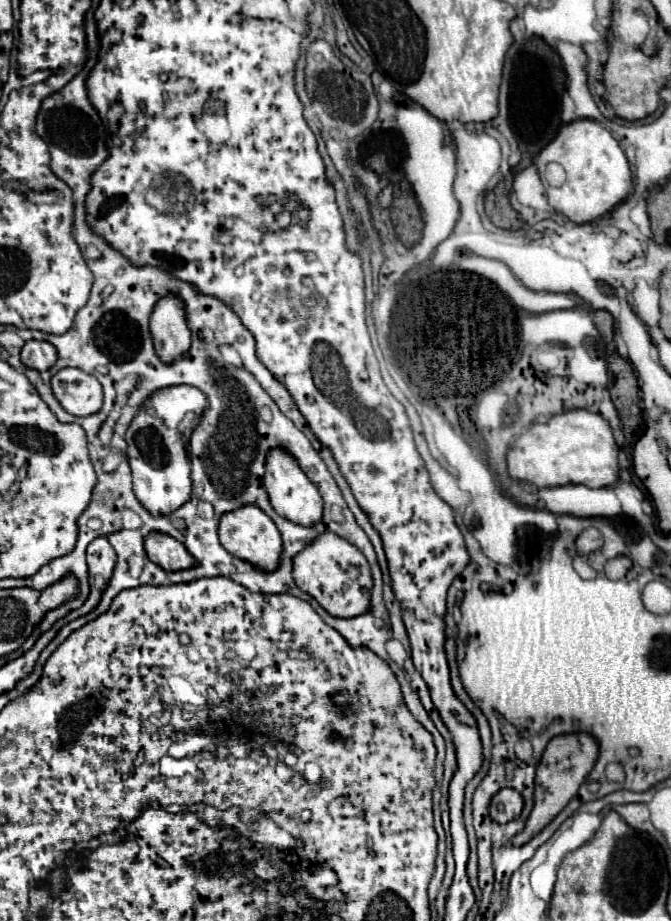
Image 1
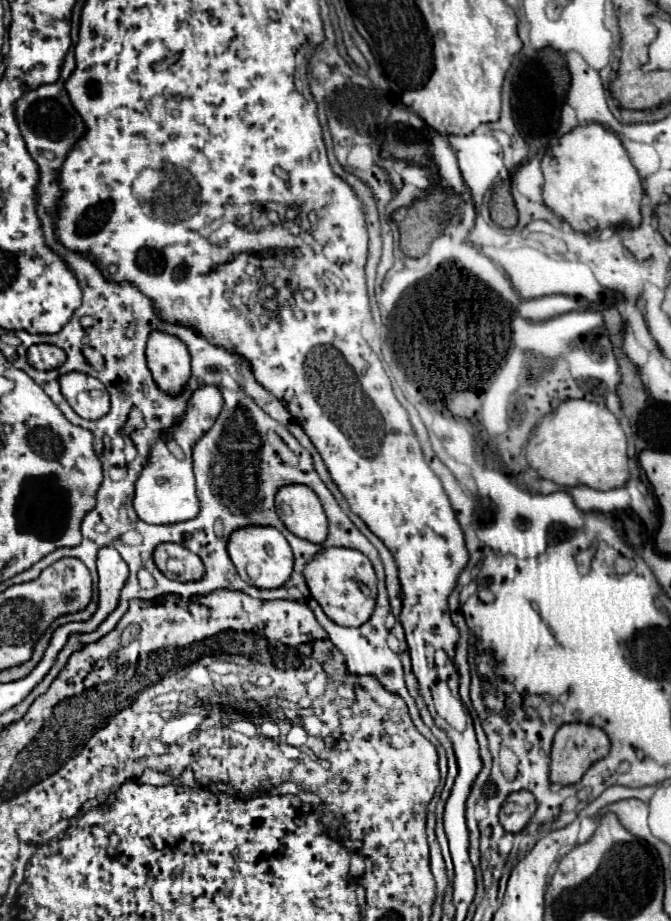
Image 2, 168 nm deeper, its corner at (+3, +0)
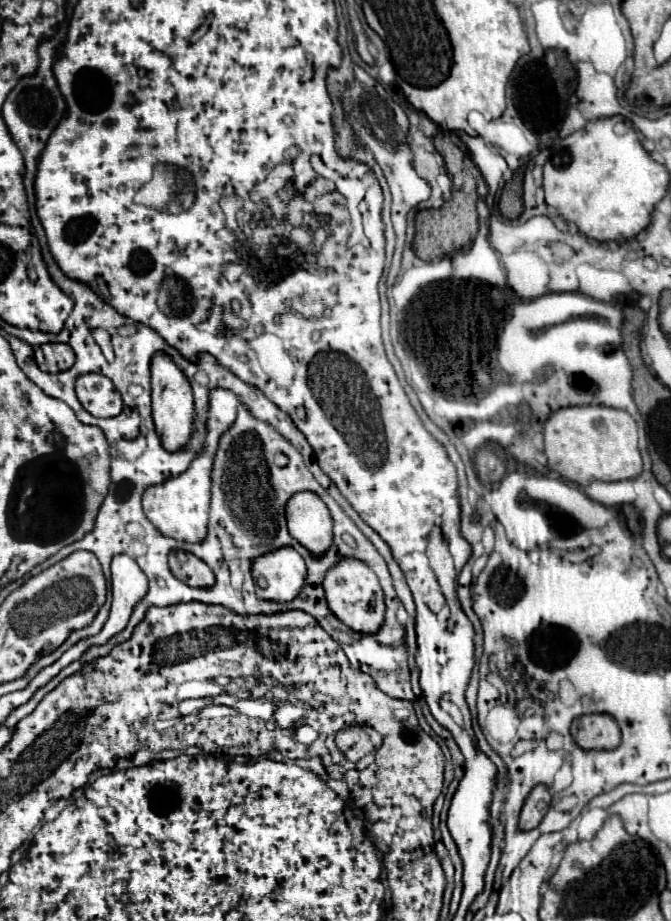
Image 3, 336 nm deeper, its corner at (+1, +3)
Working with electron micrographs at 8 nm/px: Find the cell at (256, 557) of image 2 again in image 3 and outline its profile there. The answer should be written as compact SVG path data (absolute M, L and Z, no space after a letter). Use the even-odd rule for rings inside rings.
M280 547L252 559L252 577L260 599L292 601L306 579L306 565L294 547Z

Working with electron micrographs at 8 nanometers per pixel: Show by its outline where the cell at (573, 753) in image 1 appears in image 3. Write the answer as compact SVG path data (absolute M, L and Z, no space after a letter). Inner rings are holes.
M606 713L582 715L572 721L570 735L574 743L584 751L616 749L620 745L620 729Z

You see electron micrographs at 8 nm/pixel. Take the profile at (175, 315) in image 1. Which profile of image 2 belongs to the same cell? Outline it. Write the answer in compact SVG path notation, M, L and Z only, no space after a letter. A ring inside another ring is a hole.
M152 332L146 346L146 360L158 388L178 396L190 380L190 354L186 346L170 334Z

